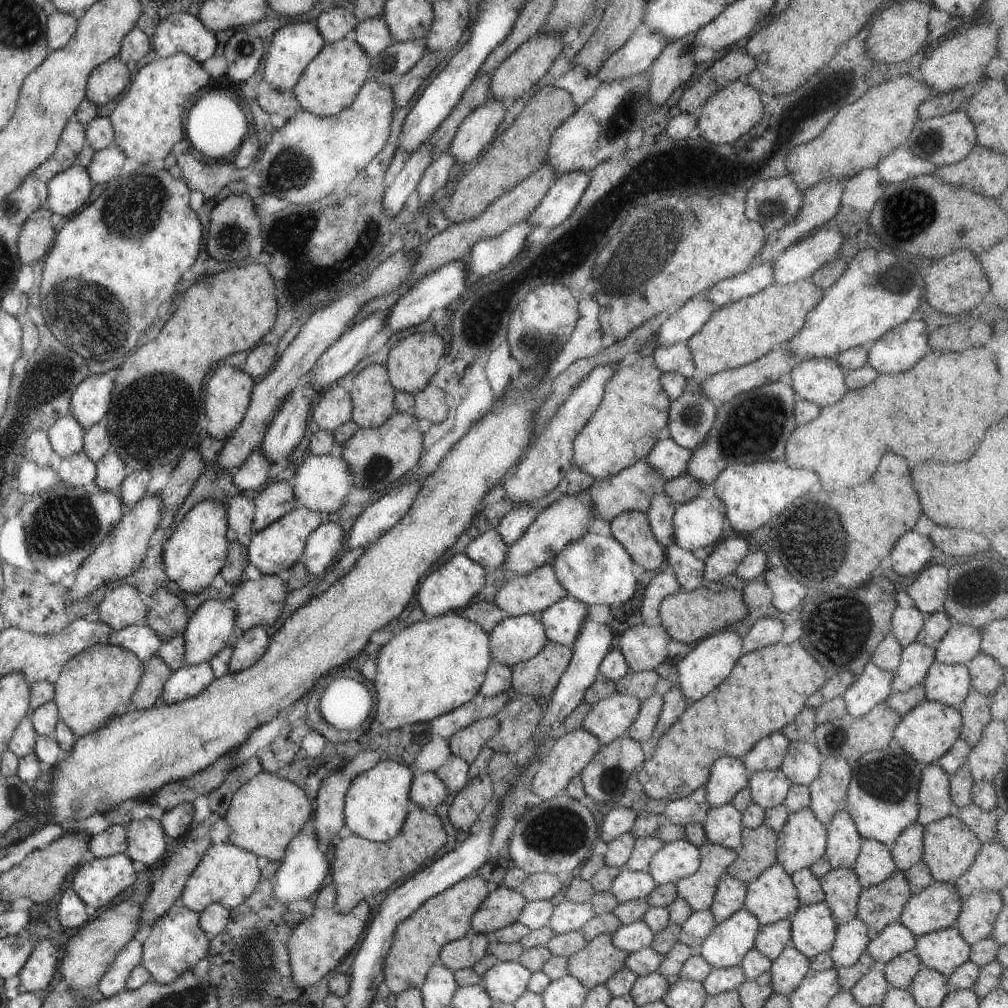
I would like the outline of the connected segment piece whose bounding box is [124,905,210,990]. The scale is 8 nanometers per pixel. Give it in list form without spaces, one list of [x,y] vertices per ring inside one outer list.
[[[171,905],[150,926],[147,938],[142,944],[140,963],[129,973],[124,988],[135,990],[147,981],[166,985],[184,971],[191,971],[193,965],[205,957],[210,950],[210,940],[198,925],[198,914],[187,907]]]

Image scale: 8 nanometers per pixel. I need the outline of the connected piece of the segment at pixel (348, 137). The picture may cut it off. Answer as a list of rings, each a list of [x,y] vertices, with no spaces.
[[[427,51],[392,85],[383,86],[367,79],[353,97],[353,102],[337,114],[320,117],[299,108],[283,126],[274,130],[269,142],[256,156],[253,163],[260,176],[259,188],[278,199],[298,205],[318,201],[331,194],[335,187],[341,188],[351,182],[387,142],[395,108],[409,102],[409,98],[443,60],[444,54]]]

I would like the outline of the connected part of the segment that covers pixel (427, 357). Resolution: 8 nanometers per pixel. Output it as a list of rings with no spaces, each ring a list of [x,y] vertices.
[[[415,332],[415,334],[399,340],[393,348],[390,348],[384,367],[388,381],[395,390],[395,413],[406,411],[413,404],[413,395],[428,384],[431,375],[444,359],[443,350],[445,350],[445,346],[443,343],[443,340],[436,334]]]

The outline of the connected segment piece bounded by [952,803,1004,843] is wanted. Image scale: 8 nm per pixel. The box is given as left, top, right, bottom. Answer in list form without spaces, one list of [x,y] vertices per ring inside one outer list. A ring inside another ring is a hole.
[[[971,803],[962,809],[952,812],[979,840],[986,843],[993,840],[996,835],[996,820],[1004,813],[999,807],[984,811]]]

